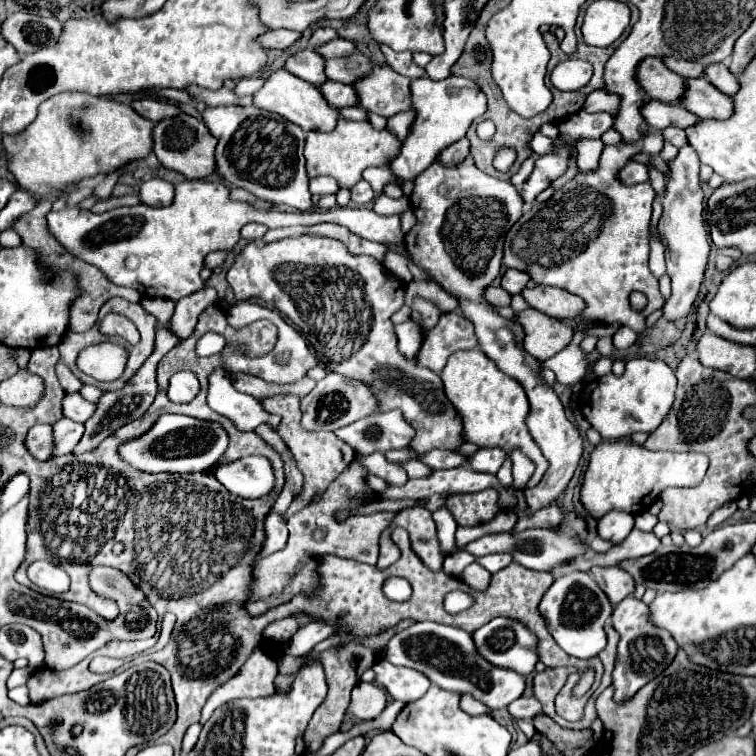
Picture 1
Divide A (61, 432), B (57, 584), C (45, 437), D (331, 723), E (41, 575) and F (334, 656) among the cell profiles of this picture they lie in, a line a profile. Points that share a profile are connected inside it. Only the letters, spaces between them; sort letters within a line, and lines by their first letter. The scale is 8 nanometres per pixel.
A
B E
C
D F

